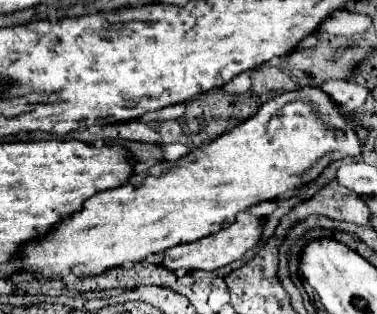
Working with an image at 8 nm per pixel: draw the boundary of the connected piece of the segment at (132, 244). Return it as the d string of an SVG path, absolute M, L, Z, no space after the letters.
M318 87L288 91L266 101L258 113L248 117L242 125L222 133L202 147L192 149L178 161L156 163L120 187L98 191L84 203L82 211L68 215L68 219L64 219L56 231L48 231L48 237L28 243L16 261L22 263L20 271L36 281L64 279L68 275L78 279L96 277L124 263L142 261L150 253L164 253L174 245L194 243L196 239L212 235L230 225L234 215L246 211L250 205L270 201L292 189L300 189L304 183L314 181L322 169L336 159L360 155L360 147L360 137L356 135L354 127L346 123L324 91Z

